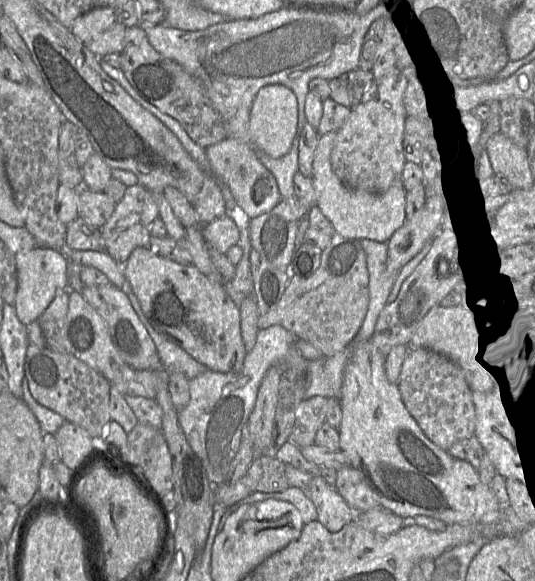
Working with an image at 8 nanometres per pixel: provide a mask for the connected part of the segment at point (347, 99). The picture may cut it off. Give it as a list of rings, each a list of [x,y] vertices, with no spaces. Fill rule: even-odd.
[[[359,68],[329,81],[330,99],[353,108],[361,102],[365,89],[373,80],[371,71]]]

